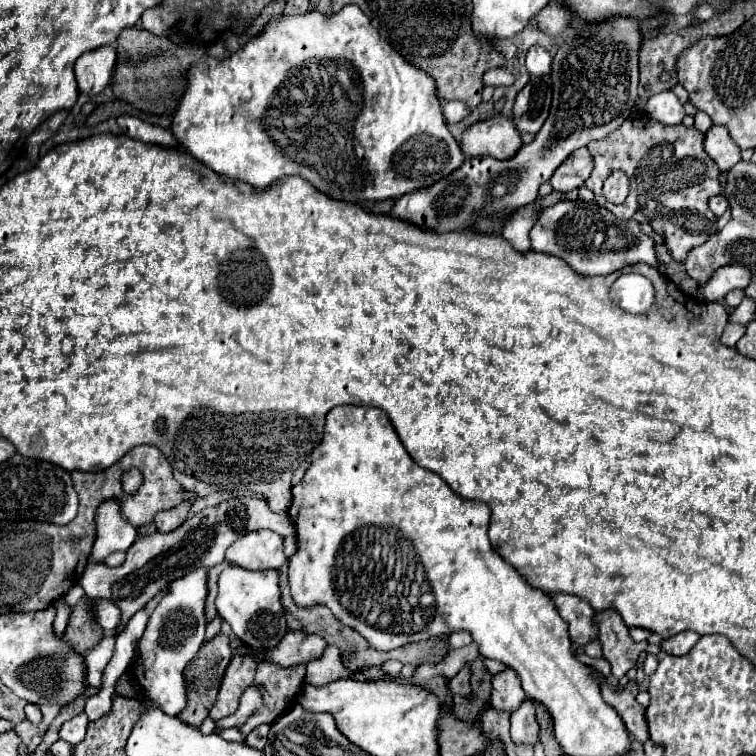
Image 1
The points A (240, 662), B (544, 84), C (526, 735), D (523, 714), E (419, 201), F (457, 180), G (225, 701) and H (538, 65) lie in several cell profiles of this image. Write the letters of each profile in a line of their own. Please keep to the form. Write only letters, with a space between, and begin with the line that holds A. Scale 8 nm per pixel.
A G
B
C D
E F
H

